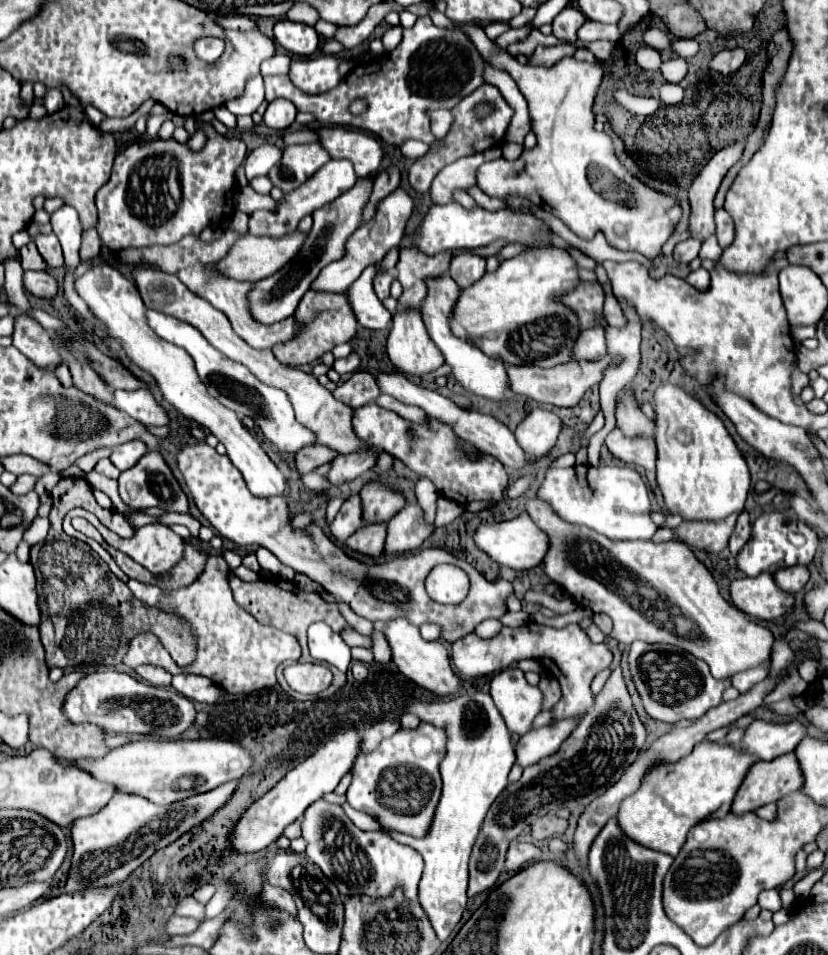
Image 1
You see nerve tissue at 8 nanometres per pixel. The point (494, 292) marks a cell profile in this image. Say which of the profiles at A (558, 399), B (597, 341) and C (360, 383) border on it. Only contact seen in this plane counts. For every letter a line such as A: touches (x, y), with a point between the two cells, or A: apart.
A: touches (537, 365)
B: touches (574, 345)
C: apart

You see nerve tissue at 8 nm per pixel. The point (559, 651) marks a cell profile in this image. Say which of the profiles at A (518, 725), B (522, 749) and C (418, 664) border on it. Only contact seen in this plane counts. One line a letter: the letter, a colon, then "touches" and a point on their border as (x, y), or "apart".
A: touches (503, 669)
B: touches (566, 718)
C: touches (453, 667)

